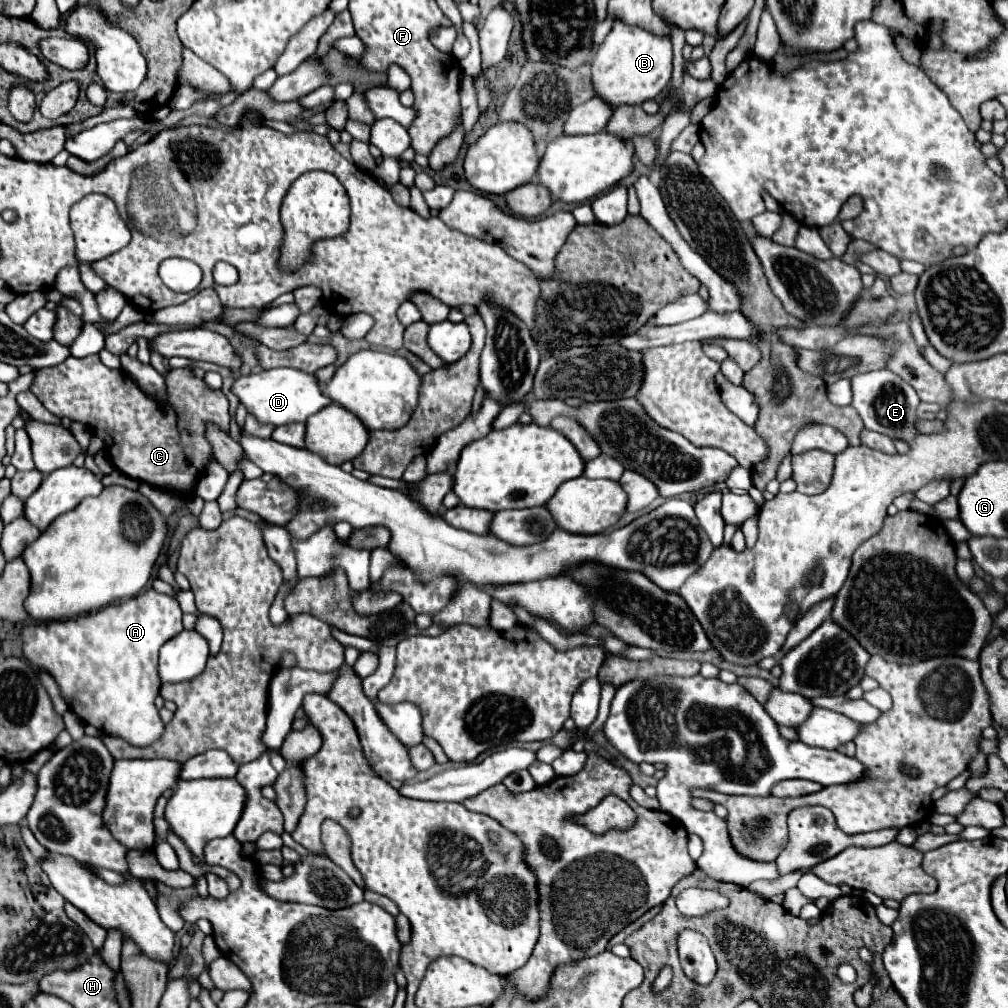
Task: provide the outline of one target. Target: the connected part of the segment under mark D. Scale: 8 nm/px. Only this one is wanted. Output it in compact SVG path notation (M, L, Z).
M290 367L268 369L258 375L242 375L234 381L232 393L246 407L246 411L258 419L258 423L274 425L274 427L294 421L306 421L312 413L332 403L328 397L322 395L318 379L314 375Z

